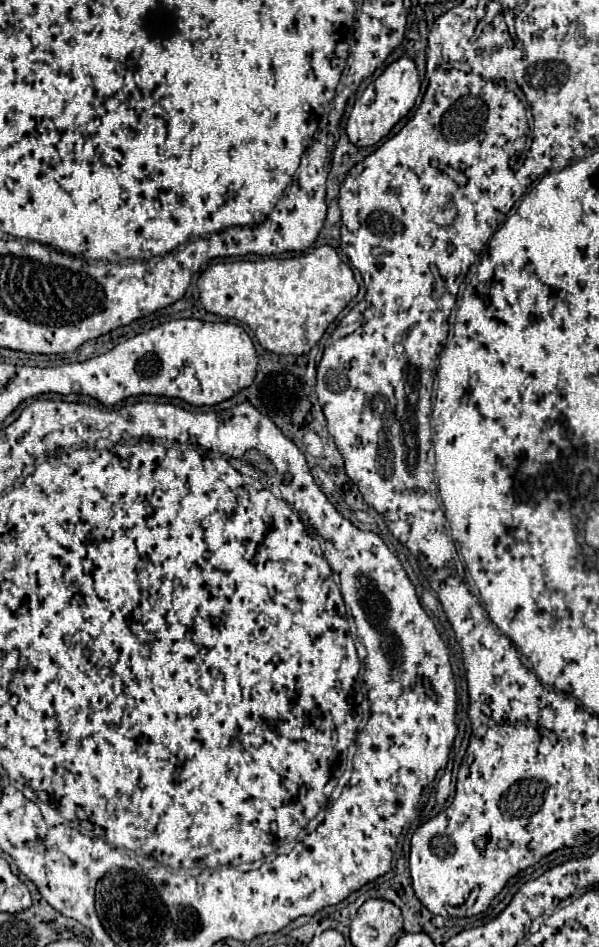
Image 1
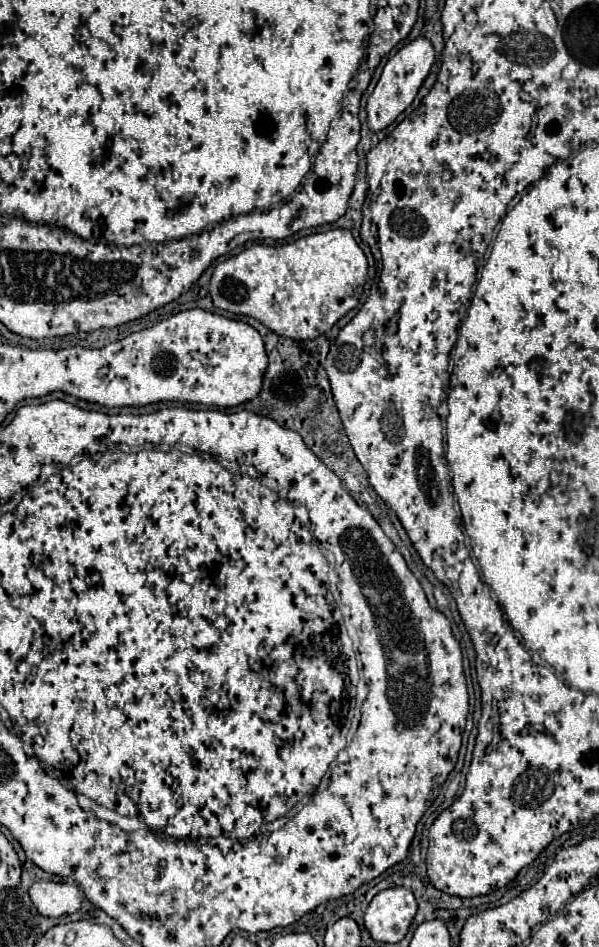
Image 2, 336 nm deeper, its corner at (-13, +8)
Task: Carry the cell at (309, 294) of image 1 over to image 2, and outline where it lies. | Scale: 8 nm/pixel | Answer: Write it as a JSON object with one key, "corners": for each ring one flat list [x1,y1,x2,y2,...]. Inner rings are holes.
{"corners":[[335,228,281,246,253,244,245,248,213,270,209,294,221,310,253,316,293,340,313,340,359,304,365,280,365,252,349,230]]}

